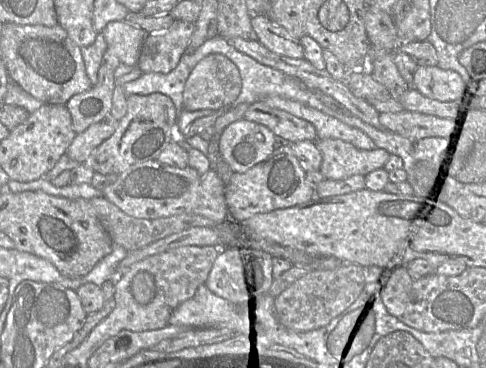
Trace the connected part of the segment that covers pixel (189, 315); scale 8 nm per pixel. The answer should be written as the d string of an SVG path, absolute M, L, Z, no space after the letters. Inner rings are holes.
M201 284L191 299L181 303L172 312L169 324L182 328L228 329L233 335L247 338L256 333L256 321L251 318L251 305L231 303L212 293L205 284Z

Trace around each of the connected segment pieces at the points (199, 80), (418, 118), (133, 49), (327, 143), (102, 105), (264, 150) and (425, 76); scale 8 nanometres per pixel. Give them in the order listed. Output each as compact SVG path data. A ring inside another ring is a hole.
M209 54L196 64L186 79L182 93L182 109L218 110L230 105L240 94L241 88L242 80L237 66L223 54Z
M406 109L396 113L378 114L382 128L407 138L457 137L460 135L457 120L439 118Z
M127 20L109 22L101 33L107 47L118 57L120 63L137 67L141 46L147 33Z
M317 139L315 143L322 155L319 172L329 180L343 180L352 175L365 176L382 168L390 156L384 149L361 150L340 139Z
M102 64L98 70L97 83L89 90L72 96L65 104L76 134L84 132L111 112L115 80L113 70Z
M245 118L229 124L219 140L222 158L234 173L243 173L267 159L275 148L275 135L265 125Z
M417 66L411 87L424 96L438 101L457 99L465 90L465 82L452 70L434 66Z

